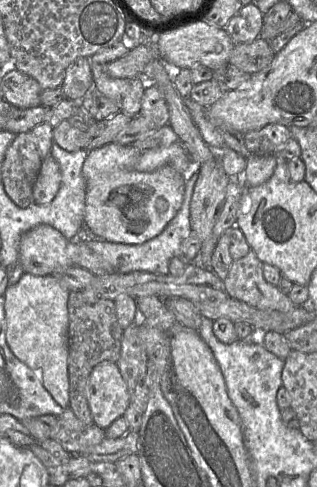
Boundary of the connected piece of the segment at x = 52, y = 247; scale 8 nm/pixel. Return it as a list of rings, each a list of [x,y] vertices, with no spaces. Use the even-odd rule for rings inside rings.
[[[38,225],[21,237],[19,257],[25,273],[37,276],[58,274],[73,266],[67,253],[69,240],[57,229]]]

